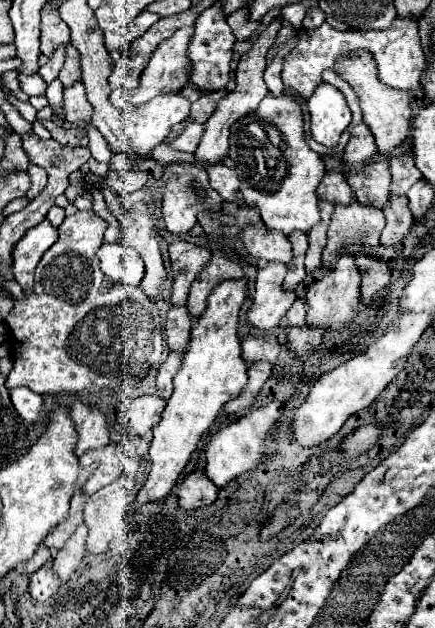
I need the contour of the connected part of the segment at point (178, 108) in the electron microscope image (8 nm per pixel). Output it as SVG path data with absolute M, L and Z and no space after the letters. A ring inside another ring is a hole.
M181 94L157 96L129 114L125 134L129 136L135 154L145 160L151 158L151 150L163 144L171 134L171 128L189 118L189 106L189 100Z

